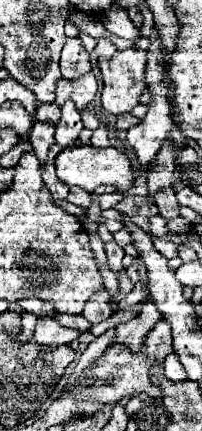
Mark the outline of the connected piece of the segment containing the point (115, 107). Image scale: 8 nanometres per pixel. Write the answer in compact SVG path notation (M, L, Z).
M120 50L110 60L98 60L102 72L102 106L106 112L120 116L132 112L140 102L144 84L146 52L142 50Z

